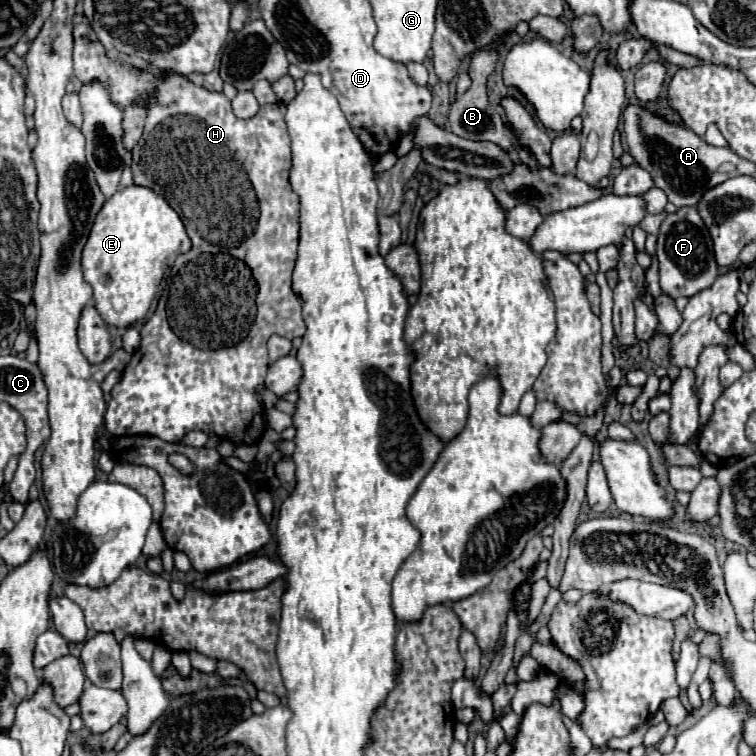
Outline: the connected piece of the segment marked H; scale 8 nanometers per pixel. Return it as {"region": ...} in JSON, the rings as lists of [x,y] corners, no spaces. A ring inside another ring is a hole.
{"region":[[[85,38],[75,42],[73,66],[75,76],[81,82],[97,78],[109,84],[113,100],[119,106],[145,100],[147,92],[151,88],[155,90],[155,96],[149,98],[143,136],[131,150],[133,180],[135,184],[157,190],[157,194],[181,212],[187,234],[193,240],[191,252],[181,254],[175,260],[167,292],[161,296],[155,314],[139,332],[139,358],[125,366],[121,380],[111,390],[111,402],[105,412],[105,430],[115,436],[157,436],[165,442],[181,442],[187,432],[203,430],[229,440],[235,446],[251,446],[259,442],[265,430],[263,404],[257,396],[257,386],[265,382],[269,370],[267,340],[273,334],[295,338],[303,336],[307,330],[301,316],[301,300],[291,290],[291,274],[299,246],[299,196],[289,184],[291,138],[285,124],[287,108],[283,102],[275,102],[261,106],[253,118],[237,118],[225,94],[209,92],[179,74],[167,74],[163,80],[155,80],[151,70],[139,72],[127,64],[121,66],[109,62],[101,42]]]}

